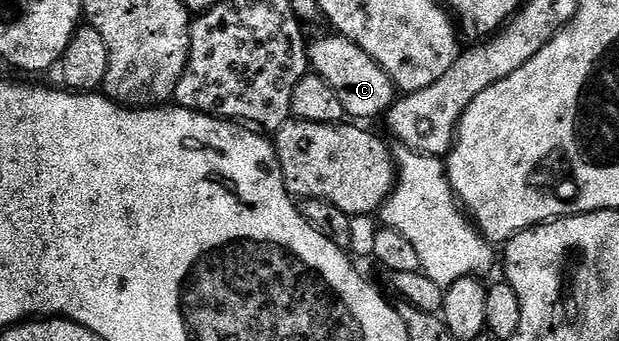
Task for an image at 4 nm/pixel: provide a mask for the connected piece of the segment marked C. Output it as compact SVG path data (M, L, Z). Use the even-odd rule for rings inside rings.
M339 36L332 38L311 39L308 46L308 61L311 69L320 75L326 84L334 90L338 101L342 103L345 115L352 120L364 120L360 118L376 118L387 115L393 102L398 97L396 85L386 76L386 72L358 44Z

